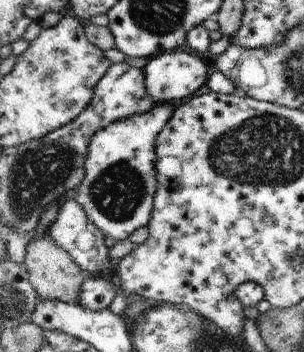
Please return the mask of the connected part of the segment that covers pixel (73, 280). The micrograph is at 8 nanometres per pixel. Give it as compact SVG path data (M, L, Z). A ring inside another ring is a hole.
M45 236L40 240L31 240L26 266L29 268L33 286L43 299L58 299L73 305L81 302L82 291L90 274L81 268L73 256L52 237Z

